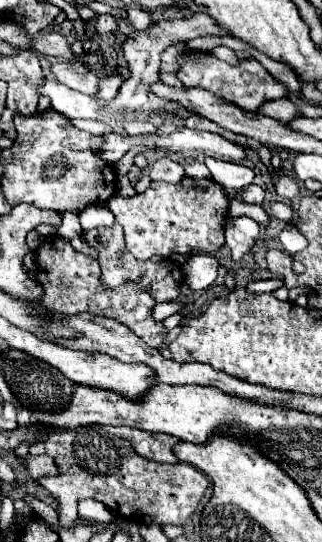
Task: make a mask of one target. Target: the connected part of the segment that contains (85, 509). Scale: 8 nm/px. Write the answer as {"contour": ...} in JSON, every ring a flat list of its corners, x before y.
{"contour":[[82,500,82,504,78,504,78,516,94,522,112,522,116,518,114,512,110,512,98,500]]}

